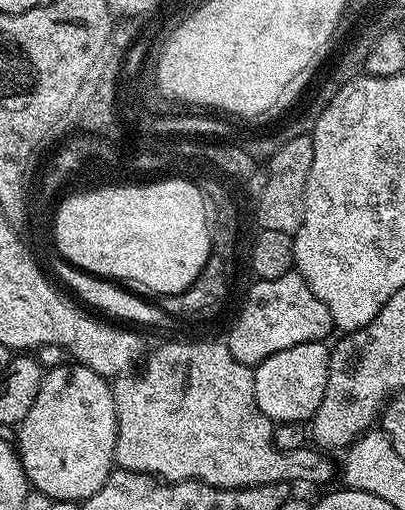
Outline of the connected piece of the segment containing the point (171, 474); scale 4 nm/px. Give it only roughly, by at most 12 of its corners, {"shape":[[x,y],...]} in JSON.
{"shape":[[165,342],[112,383],[116,465],[220,490],[329,482],[253,370]]}

